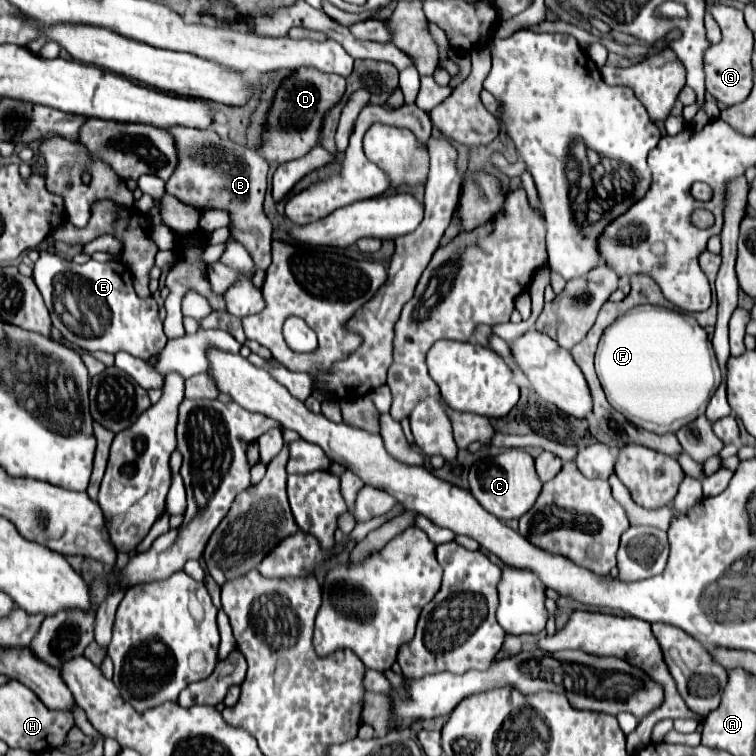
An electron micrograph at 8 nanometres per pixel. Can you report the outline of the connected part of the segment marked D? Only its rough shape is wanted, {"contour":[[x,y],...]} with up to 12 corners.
{"contour":[[344,77],[284,79],[260,155],[284,163],[318,143]]}

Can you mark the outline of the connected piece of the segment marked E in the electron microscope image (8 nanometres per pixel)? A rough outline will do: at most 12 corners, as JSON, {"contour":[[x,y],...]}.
{"contour":[[40,251],[52,325],[86,351],[148,361],[158,305],[122,261]]}

